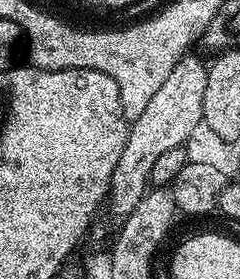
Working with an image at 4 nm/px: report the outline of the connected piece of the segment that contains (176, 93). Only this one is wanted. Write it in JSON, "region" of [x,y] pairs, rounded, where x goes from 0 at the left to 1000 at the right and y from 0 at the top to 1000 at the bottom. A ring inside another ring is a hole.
{"region":[[[788,183],[763,204],[725,226],[708,251],[708,269],[658,326],[642,326],[642,344],[625,369],[608,369],[592,412],[575,412],[533,455],[533,495],[525,527],[508,527],[508,556],[492,556],[492,588],[475,599],[475,627],[458,627],[450,659],[450,703],[442,710],[442,749],[483,774],[483,785],[513,785],[575,742],[575,728],[613,699],[642,613],[642,581],[675,559],[688,541],[713,541],[717,530],[746,520],[779,523],[783,502],[800,491],[800,473],[838,459],[850,416],[842,412],[842,355],[858,344],[858,269],[867,265],[867,233],[833,204],[813,204],[813,186]]]}

